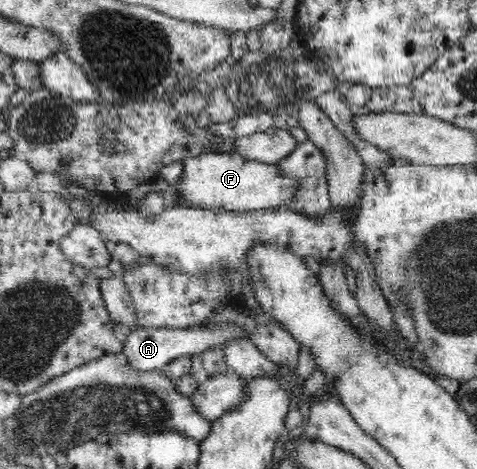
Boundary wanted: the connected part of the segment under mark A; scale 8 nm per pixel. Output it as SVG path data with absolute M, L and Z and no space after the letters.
M195 325L187 329L157 329L157 328L137 328L131 331L126 343L124 344L123 354L125 354L127 363L133 371L137 373L147 373L150 371L161 370L171 359L178 356L191 354L203 354L207 348L217 346L222 349L229 340L233 338L247 338L243 328L233 328L232 325L223 325L221 328L210 331L205 326Z

